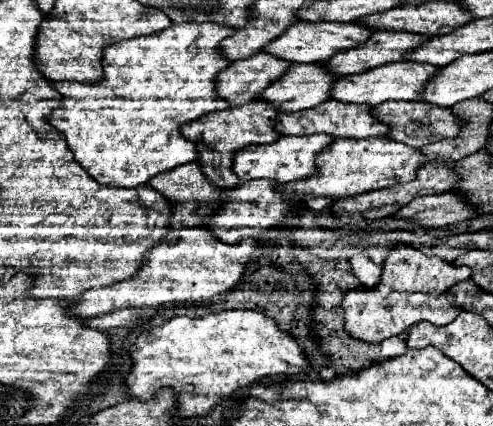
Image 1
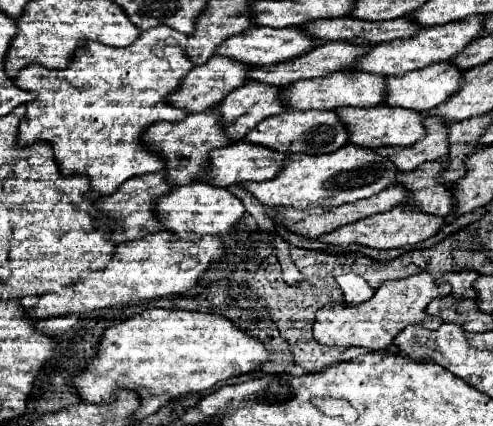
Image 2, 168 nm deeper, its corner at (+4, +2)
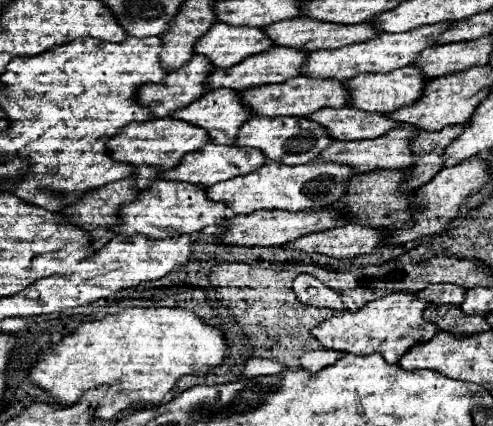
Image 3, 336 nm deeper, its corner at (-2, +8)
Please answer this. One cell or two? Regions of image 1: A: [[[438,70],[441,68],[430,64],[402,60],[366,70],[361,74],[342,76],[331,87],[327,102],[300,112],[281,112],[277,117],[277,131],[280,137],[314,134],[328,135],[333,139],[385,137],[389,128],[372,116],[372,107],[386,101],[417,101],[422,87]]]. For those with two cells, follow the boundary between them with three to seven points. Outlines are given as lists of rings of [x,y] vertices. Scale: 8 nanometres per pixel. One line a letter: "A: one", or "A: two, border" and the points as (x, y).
A: two, border (329, 99), (335, 99), (343, 103), (363, 103), (371, 107)

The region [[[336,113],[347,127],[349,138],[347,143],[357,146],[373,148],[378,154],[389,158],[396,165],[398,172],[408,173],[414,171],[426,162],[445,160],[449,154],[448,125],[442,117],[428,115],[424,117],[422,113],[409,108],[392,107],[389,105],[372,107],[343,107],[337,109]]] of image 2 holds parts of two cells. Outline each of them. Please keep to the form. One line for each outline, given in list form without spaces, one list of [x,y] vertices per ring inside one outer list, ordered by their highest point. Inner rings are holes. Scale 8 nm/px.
[[[389,105],[372,107],[343,107],[336,113],[347,127],[349,138],[347,143],[368,148],[383,148],[386,146],[413,146],[426,137],[423,124],[424,115],[409,108],[392,107]]]
[[[428,115],[423,124],[426,137],[413,146],[386,146],[377,148],[377,153],[392,160],[397,171],[403,173],[414,171],[426,162],[445,160],[449,154],[449,123],[442,117]]]

